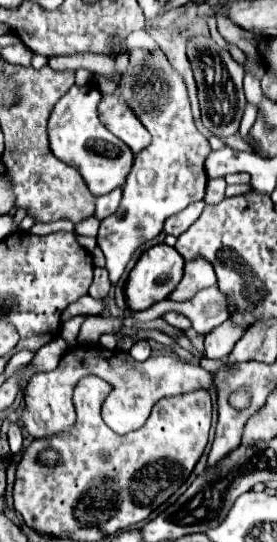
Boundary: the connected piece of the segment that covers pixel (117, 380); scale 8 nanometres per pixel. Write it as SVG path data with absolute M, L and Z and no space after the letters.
M79 345L73 353L61 359L57 369L49 373L33 375L23 391L25 405L23 405L19 423L33 439L45 439L45 437L53 437L57 433L65 433L73 429L75 409L71 403L71 393L73 393L75 381L79 381L85 375L97 375L105 379L107 383L111 383L113 391L104 400L101 415L103 421L117 433L129 433L133 429L139 429L147 421L153 405L163 397L191 393L197 389L217 393L213 373L205 371L201 365L181 361L175 355L149 357L147 361L141 363L141 361L135 361L125 351L107 351L101 345Z

